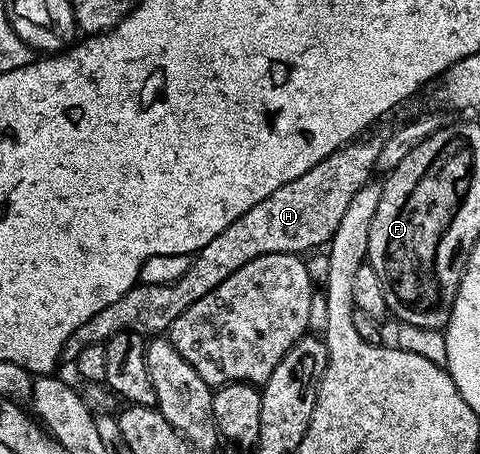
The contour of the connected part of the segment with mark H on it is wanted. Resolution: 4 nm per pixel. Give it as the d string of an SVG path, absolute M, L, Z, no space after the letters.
M360 137L350 143L344 143L333 153L329 153L329 157L325 157L325 161L313 165L313 169L309 169L309 173L301 173L301 177L289 181L289 185L281 185L281 189L273 189L273 193L269 193L269 197L265 201L257 201L257 205L253 205L253 209L249 209L249 213L241 213L241 217L237 217L237 221L233 221L233 225L229 225L229 229L217 233L217 237L213 237L213 241L209 241L209 245L205 245L202 251L188 262L185 273L181 277L174 279L171 283L140 281L129 289L129 293L125 293L125 297L117 297L117 301L113 301L113 305L105 305L105 309L101 309L101 313L93 313L93 317L89 317L89 321L85 321L85 325L73 329L69 341L65 341L62 362L67 365L74 364L77 353L81 353L81 349L86 349L88 345L106 343L117 333L132 331L144 337L159 337L170 332L173 321L177 321L177 317L181 317L181 313L185 313L185 309L189 309L189 305L193 305L193 301L201 301L201 297L205 297L205 293L213 293L213 289L217 289L217 285L221 285L221 281L225 281L225 277L233 277L233 273L237 273L237 269L241 269L241 265L245 265L257 257L269 253L289 253L302 256L303 251L311 253L316 249L326 248L331 242L333 233L337 233L337 225L341 225L341 217L344 215L345 209L349 209L353 197L357 197L357 193L361 193L361 189L366 183L372 182L374 175L371 174L376 174L378 155L382 151L384 140L367 138Z

